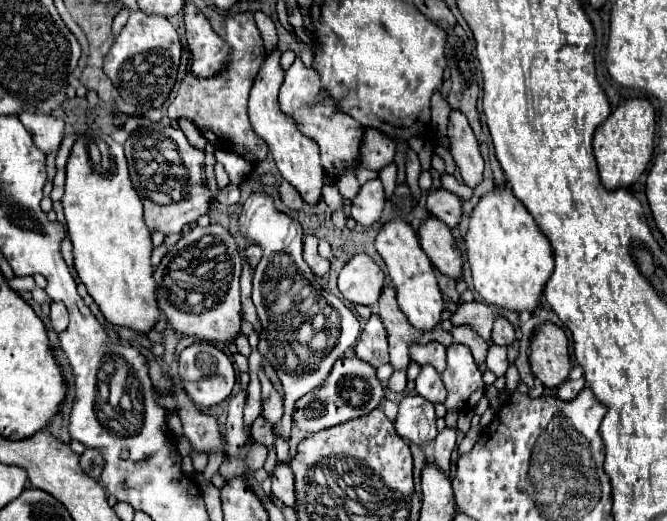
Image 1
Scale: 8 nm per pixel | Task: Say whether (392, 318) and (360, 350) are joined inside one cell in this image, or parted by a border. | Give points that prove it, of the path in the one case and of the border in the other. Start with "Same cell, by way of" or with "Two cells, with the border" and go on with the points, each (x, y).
Two cells, with the border (375, 312), (381, 317), (382, 323), (385, 325), (390, 362)

